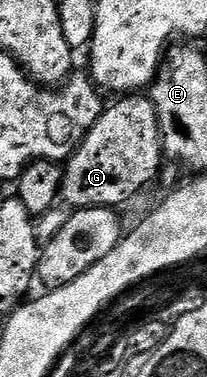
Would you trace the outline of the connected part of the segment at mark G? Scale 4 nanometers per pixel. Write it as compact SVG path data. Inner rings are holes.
M125 95L105 112L87 131L81 146L64 162L65 178L61 197L77 209L94 207L121 207L144 185L153 181L157 168L163 162L159 119L152 100L145 95Z

